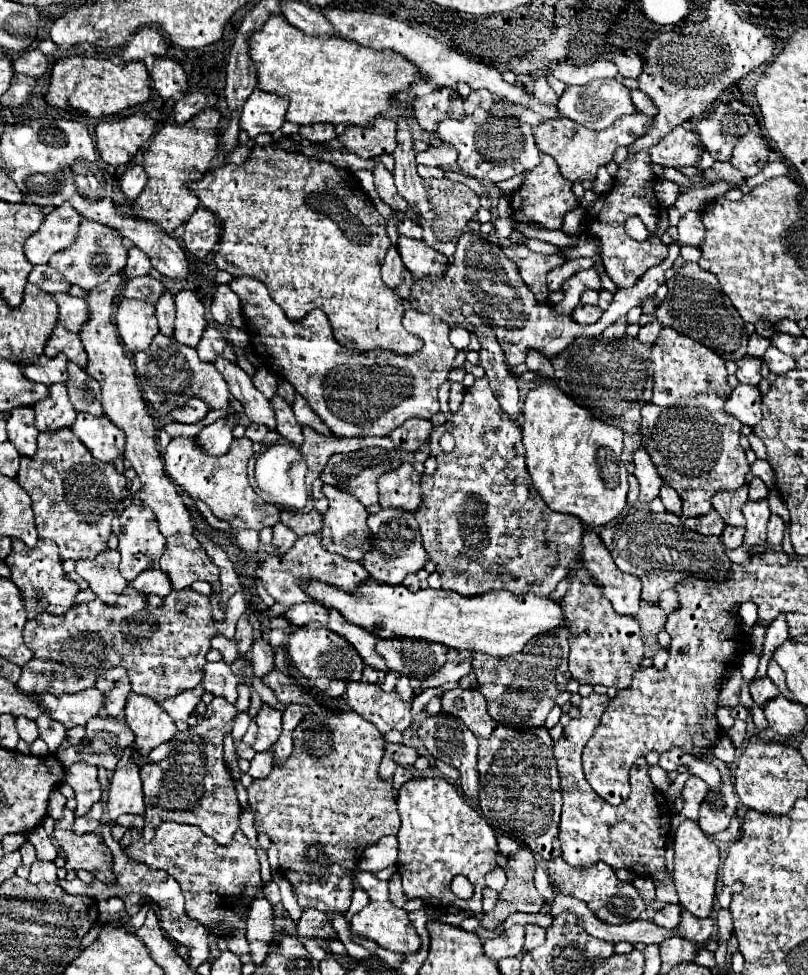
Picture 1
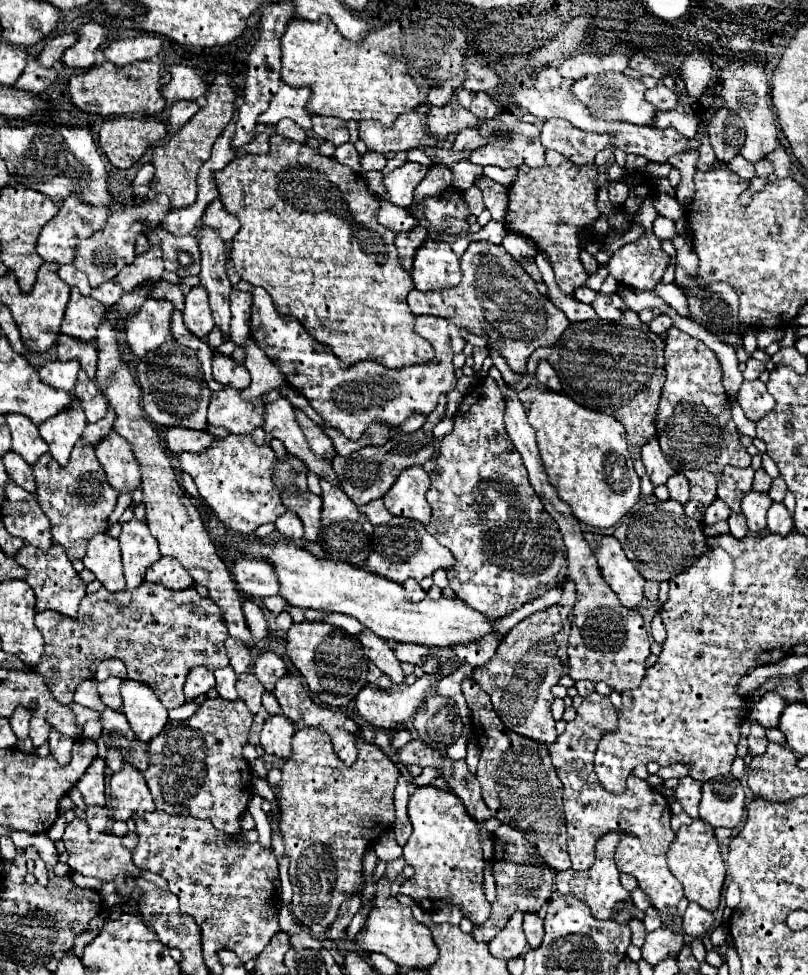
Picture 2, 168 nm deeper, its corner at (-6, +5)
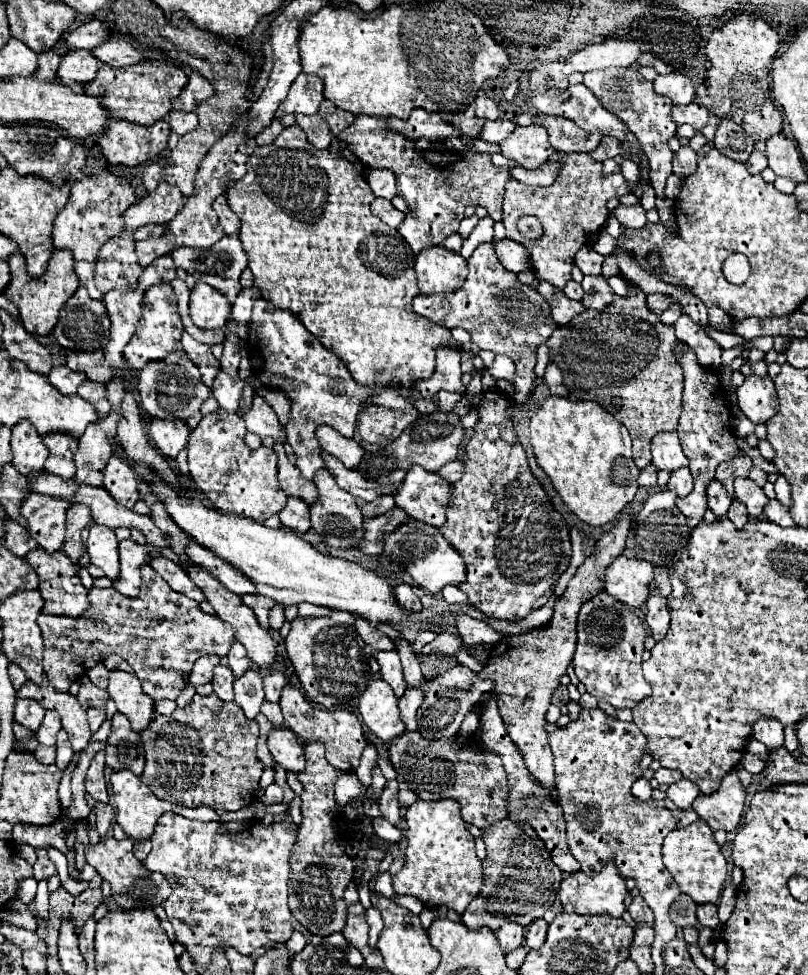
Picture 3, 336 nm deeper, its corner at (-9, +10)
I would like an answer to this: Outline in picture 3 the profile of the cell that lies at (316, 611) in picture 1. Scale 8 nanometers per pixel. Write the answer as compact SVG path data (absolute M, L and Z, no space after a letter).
M356 619L354 627L356 627L356 631L360 631L360 637L362 637L372 649L376 649L376 651L396 651L394 641L392 641L390 637L382 635L376 627L372 627L370 623L366 623L364 619Z

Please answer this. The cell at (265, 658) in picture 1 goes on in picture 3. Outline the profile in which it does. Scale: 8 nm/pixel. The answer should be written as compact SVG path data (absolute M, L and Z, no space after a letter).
M272 671L270 675L264 677L264 691L266 691L266 701L274 701L278 703L280 699L280 691L286 685L286 677L280 671Z

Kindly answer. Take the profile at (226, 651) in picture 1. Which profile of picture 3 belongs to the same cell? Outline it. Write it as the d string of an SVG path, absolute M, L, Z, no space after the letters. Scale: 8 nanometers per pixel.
M238 641L232 643L232 649L228 651L226 657L228 657L228 667L234 673L234 677L242 677L252 667L250 659L246 659L246 649Z

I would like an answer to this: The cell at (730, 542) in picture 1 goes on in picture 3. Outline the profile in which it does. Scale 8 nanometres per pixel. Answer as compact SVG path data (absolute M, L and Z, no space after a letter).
M738 499L732 501L730 509L728 509L728 519L736 525L736 527L742 527L746 521L748 521L748 511L746 507L742 507L742 503L738 503Z

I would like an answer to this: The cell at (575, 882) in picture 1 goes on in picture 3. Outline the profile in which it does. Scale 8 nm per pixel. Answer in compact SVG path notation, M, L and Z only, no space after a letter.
M608 863L598 875L592 875L592 877L584 875L582 871L564 875L562 885L558 889L558 899L566 913L578 913L578 915L608 913L612 917L622 917L622 913L626 911L626 907L624 907L626 893L628 893L628 889L624 885L624 879L620 879L618 869L612 863Z

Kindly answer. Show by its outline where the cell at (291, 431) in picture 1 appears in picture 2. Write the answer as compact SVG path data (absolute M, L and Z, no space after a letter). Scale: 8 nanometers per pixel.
M295 408L295 416L297 416L297 424L301 426L311 450L321 458L331 458L333 456L333 442L325 436L321 426L317 426L313 420L309 420L305 416L305 412L301 412L299 408Z

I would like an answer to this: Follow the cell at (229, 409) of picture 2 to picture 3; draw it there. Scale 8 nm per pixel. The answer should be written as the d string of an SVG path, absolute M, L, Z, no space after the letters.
M254 397L252 409L246 411L246 413L242 415L242 419L246 421L246 429L248 429L248 431L258 433L260 437L272 437L274 441L286 443L284 427L280 425L274 409L272 409L262 397Z

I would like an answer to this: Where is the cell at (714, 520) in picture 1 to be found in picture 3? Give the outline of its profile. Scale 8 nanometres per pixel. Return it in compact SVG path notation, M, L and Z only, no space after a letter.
M718 479L712 481L706 497L708 497L708 509L710 509L718 519L722 519L722 517L728 513L728 509L730 509L732 497L726 493L726 489L722 487L722 483L718 483Z

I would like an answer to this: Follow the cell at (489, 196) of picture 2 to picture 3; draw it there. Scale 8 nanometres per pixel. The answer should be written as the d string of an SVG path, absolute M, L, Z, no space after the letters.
M358 115L338 139L348 145L366 169L388 169L394 173L398 195L408 203L406 217L398 231L416 255L426 247L442 245L448 235L456 233L468 205L482 205L494 221L502 219L502 195L512 175L506 167L492 165L490 155L472 151L470 139L464 139L464 149L460 153L422 151L416 149L414 141L388 129L386 119L366 115Z

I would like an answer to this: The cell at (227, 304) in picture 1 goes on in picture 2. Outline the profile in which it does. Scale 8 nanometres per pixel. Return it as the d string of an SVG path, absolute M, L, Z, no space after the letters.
M233 290L231 292L231 340L243 346L249 340L249 314L251 314L251 294Z

